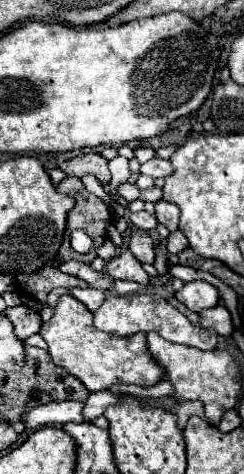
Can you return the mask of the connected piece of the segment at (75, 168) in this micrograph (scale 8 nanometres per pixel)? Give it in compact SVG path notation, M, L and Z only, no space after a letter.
M82 154L82 156L76 156L72 160L66 160L60 164L60 168L68 174L68 176L86 176L86 174L92 174L102 186L110 184L110 170L108 170L108 160L100 154Z

